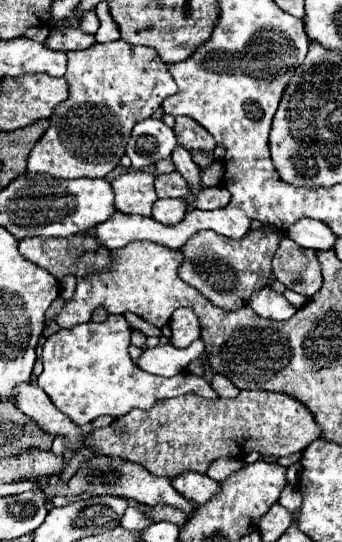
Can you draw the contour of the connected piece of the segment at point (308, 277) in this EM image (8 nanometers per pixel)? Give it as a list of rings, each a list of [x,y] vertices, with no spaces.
[[[277,247],[273,275],[287,289],[305,297],[311,297],[321,289],[321,267],[313,249]]]

